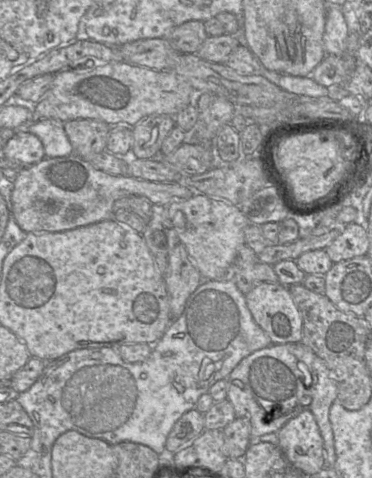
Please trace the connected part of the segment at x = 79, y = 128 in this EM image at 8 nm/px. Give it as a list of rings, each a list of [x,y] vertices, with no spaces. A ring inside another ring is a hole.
[[[75,119],[64,122],[64,131],[74,153],[81,158],[91,157],[106,150],[111,126],[93,119]]]

